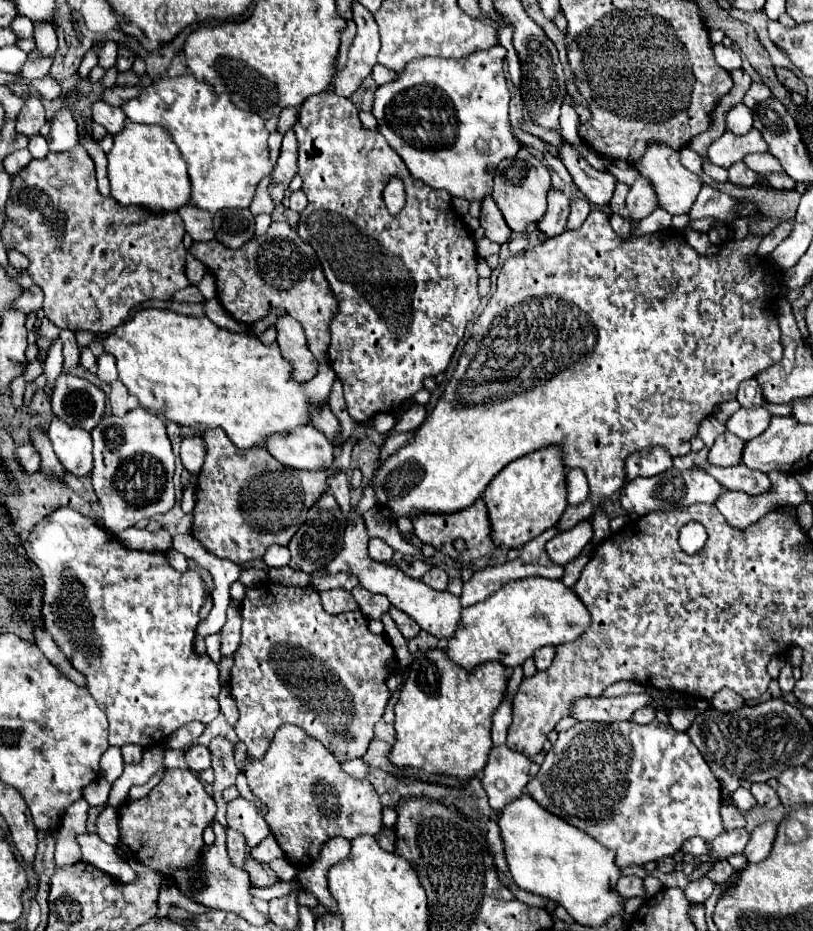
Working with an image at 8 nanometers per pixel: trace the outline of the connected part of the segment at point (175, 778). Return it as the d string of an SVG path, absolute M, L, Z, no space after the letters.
M165 769L161 783L147 797L121 803L117 817L119 841L129 847L139 863L173 883L175 871L193 871L201 865L203 831L213 823L215 801L189 769Z

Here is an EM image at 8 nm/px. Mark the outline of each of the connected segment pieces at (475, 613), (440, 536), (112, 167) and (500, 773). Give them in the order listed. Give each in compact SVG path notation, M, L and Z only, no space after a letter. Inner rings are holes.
M525 577L509 581L485 601L463 609L455 635L447 639L445 653L455 665L469 671L489 661L517 667L543 645L557 647L561 643L575 641L583 635L589 623L591 617L573 589L555 579Z
M479 499L475 505L471 505L471 509L463 509L459 513L451 513L451 515L419 515L413 519L413 527L415 527L415 535L427 543L427 545L433 545L435 549L447 553L449 557L461 561L461 563L467 563L467 561L473 561L477 557L483 557L487 553L493 551L493 541L491 541L491 525L487 521L487 507L483 505L483 501ZM455 539L463 539L467 549L463 553L459 553L455 547L453 547L453 541Z
M125 121L125 129L117 133L115 145L109 159L109 181L111 181L111 197L123 205L135 205L151 215L179 211L181 207L191 203L191 181L187 175L187 165L169 137L169 133L159 125L139 125L133 121Z
M507 745L491 749L481 773L481 783L489 797L489 805L495 811L501 811L509 801L525 793L525 785L529 783L529 765L531 761L523 757L523 753L517 753Z

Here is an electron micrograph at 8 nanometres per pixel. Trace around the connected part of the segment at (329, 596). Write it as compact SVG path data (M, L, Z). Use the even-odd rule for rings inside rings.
M329 589L321 593L321 603L323 609L331 615L339 615L339 613L347 613L347 611L357 611L359 607L355 605L355 599L349 591L345 589Z

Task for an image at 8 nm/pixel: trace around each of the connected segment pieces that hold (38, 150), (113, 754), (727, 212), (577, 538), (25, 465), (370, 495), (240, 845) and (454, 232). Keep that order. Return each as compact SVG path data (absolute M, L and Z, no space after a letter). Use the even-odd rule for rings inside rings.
M33 135L29 139L29 147L27 149L31 151L31 155L35 159L43 159L49 153L49 145L47 145L47 139L43 135Z
M105 751L101 757L101 775L109 781L115 783L123 773L123 759L121 751Z
M703 185L695 205L691 207L691 211L687 215L691 219L703 219L703 217L711 215L720 221L731 223L738 218L734 211L736 205L736 200L733 197L717 193L713 187Z
M581 521L573 529L557 533L547 543L547 553L549 553L553 563L567 565L569 561L573 561L581 553L581 549L591 541L591 537L593 537L591 523L589 521Z
M21 445L15 451L15 459L21 465L25 473L37 473L39 471L39 453L33 445Z
M367 487L367 489L363 491L363 497L361 497L361 501L357 503L356 508L358 513L363 515L363 513L365 513L365 511L369 511L371 507L375 507L375 493L373 493L373 489L371 489L371 487ZM359 509L361 509L361 512Z
M227 829L227 853L229 853L231 863L235 867L243 867L243 863L245 863L245 849L247 849L247 845L245 845L243 837L239 837L239 833Z
M327 91L317 93L315 97L307 97L307 101L299 109L299 119L293 127L293 131L297 133L297 143L299 143L299 175L303 179L303 191L309 199L309 205L301 213L297 233L303 237L303 241L307 241L315 249L315 253L323 265L325 277L331 285L331 291L335 293L335 297L339 301L339 311L331 321L329 363L333 365L337 377L343 381L343 395L347 401L347 411L355 421L369 419L373 413L379 413L379 411L395 413L405 401L409 401L423 387L425 377L429 377L429 375L435 377L447 369L457 343L465 335L467 321L471 321L478 311L481 299L477 295L479 275L475 271L475 265L477 265L475 239L473 239L471 231L467 229L467 225L463 223L463 217L455 213L455 209L451 205L451 195L431 189L423 181L411 177L411 173L403 165L403 159L395 153L395 149L391 149L387 139L379 131L369 131L361 125L359 109L349 99L343 99L343 97L339 97L335 93L327 93ZM389 175L401 179L405 185L405 193L407 193L407 203L397 215L391 215L385 207L385 201L383 201L383 189L389 183Z

